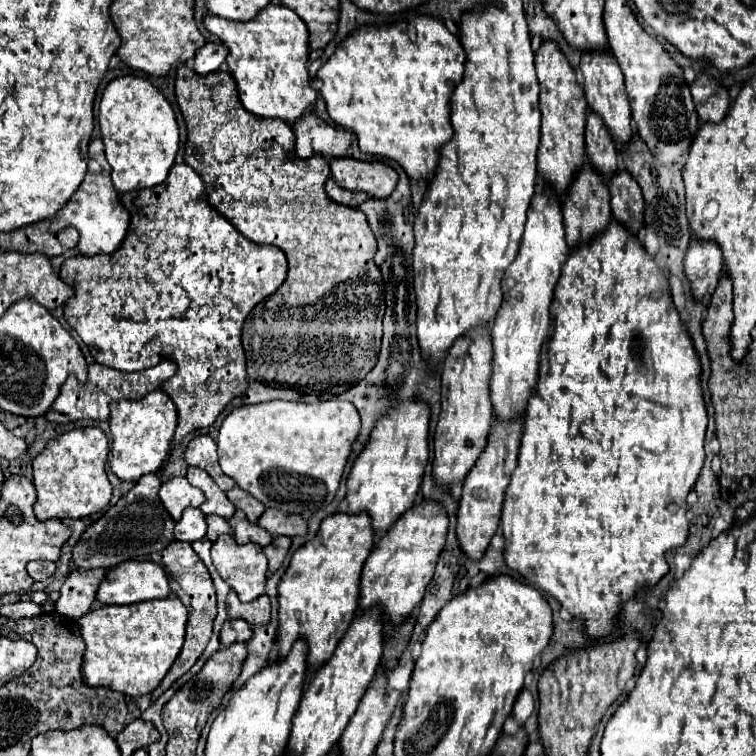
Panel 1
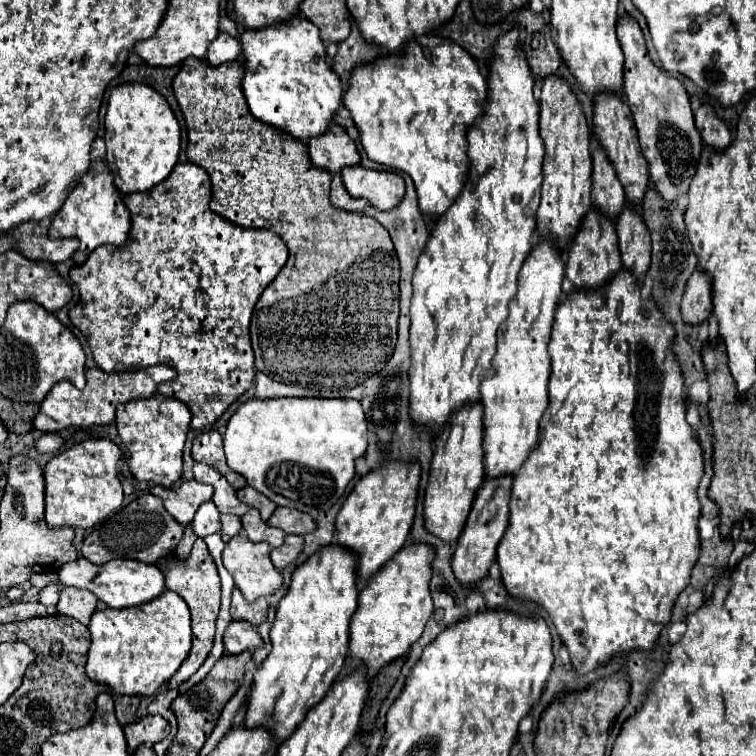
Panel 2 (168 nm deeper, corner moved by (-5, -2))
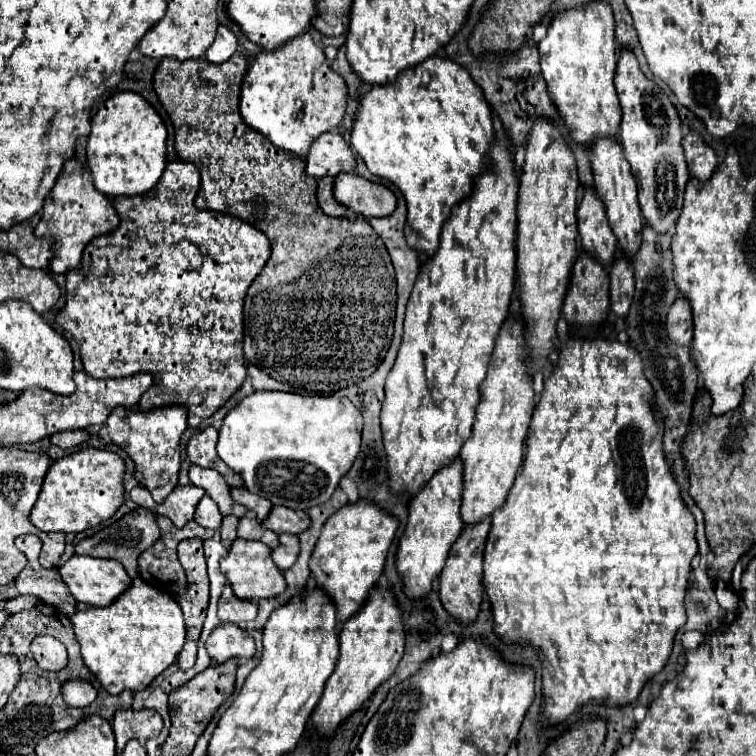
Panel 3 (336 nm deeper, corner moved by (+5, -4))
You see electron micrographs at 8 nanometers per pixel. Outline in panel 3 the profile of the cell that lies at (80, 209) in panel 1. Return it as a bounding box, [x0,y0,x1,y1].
[34,138,120,274]

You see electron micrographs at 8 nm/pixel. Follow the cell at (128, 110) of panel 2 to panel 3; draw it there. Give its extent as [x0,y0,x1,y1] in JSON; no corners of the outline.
[86,92,166,196]

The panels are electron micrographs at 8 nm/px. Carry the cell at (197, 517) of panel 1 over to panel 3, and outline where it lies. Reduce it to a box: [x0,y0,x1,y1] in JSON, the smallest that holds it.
[194,494,222,530]

